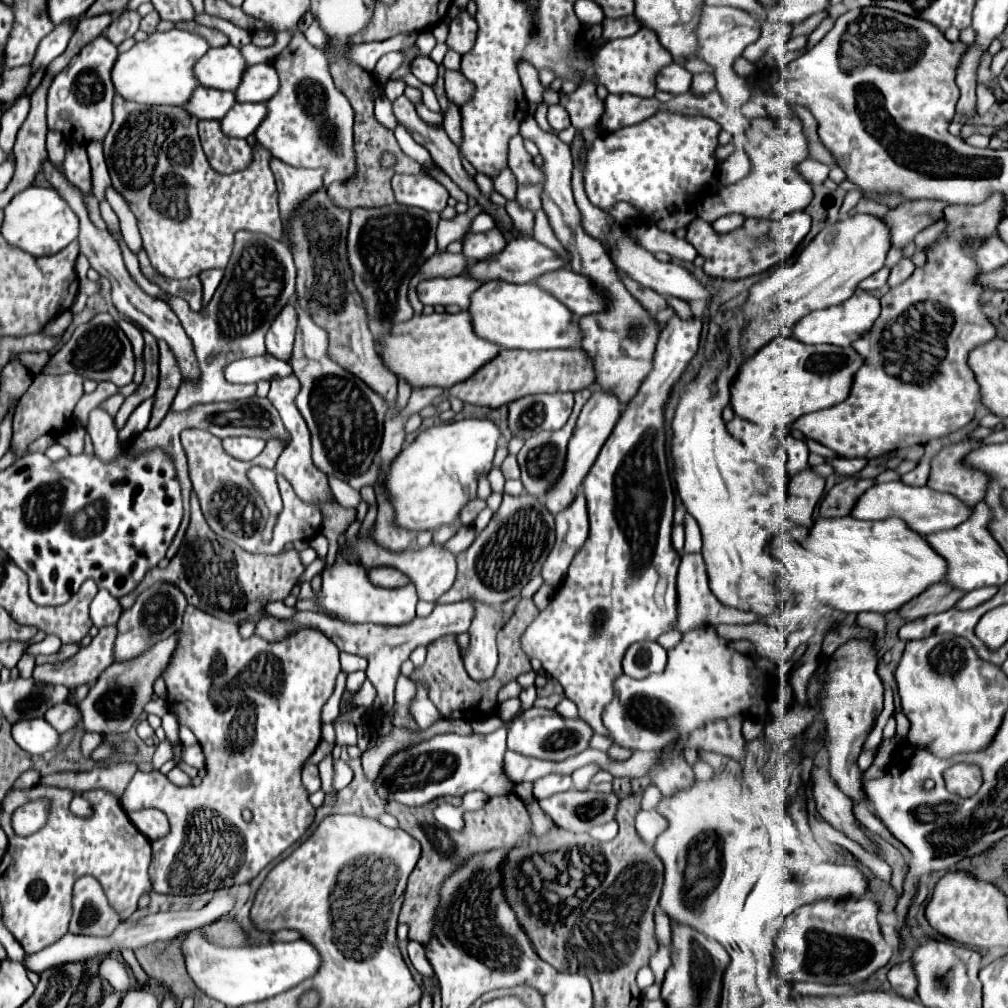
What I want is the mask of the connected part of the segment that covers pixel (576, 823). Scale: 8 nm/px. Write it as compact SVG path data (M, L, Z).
M567 790L551 798L545 798L539 804L557 826L575 834L587 834L591 826L607 824L615 818L617 802L619 798L613 792L601 794L591 790Z

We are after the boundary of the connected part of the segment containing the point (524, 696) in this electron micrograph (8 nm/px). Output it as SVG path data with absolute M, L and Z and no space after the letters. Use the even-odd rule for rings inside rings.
M531 685L528 688L525 688L521 691L519 695L519 699L522 702L522 708L517 716L521 715L521 712L528 710L529 707L531 708L535 702L535 698L537 698L536 686Z

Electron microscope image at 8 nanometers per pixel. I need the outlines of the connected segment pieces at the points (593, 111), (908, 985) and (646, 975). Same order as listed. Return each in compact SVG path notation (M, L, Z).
M581 84L571 96L559 92L559 104L569 112L571 124L577 130L591 128L603 114L603 102L595 94L595 84Z
M899 962L887 972L887 980L893 986L893 992L917 1000L917 980L915 974L911 972L911 962Z
M645 966L645 968L641 968L641 970L637 972L637 986L639 986L641 990L645 990L647 986L651 986L653 980L655 980L655 976L653 976L653 972L651 972L649 966Z

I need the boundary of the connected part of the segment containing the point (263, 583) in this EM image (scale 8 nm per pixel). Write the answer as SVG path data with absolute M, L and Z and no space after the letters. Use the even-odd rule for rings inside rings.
M193 494L191 524L179 552L165 570L151 568L139 588L143 592L143 588L149 588L151 584L155 584L155 580L171 580L173 584L179 584L191 606L197 606L219 620L241 624L251 618L261 618L263 608L269 602L283 602L291 594L293 586L301 580L303 572L305 564L299 560L299 552L295 550L287 550L277 556L255 556L243 552L237 544L231 544L231 540L225 540L211 532Z

